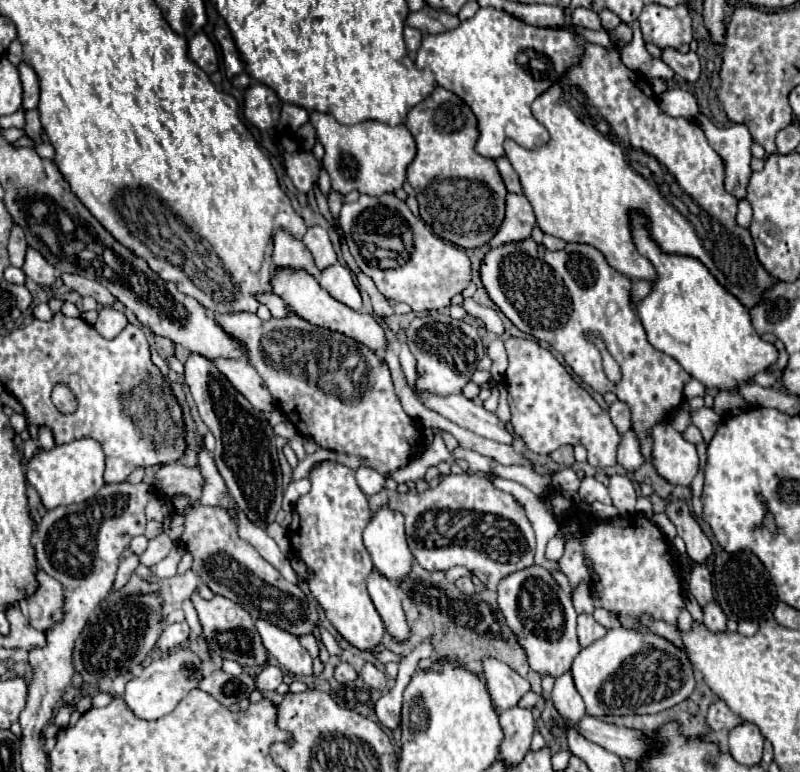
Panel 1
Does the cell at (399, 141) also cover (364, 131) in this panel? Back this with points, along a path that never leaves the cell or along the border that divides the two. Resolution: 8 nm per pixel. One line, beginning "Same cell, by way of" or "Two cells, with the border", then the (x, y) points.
Same cell, by way of (389, 133)

